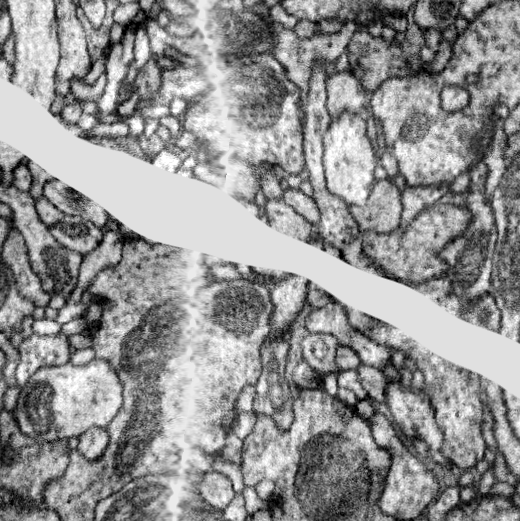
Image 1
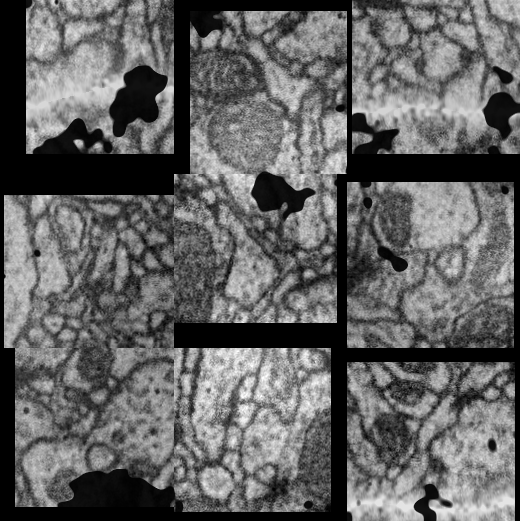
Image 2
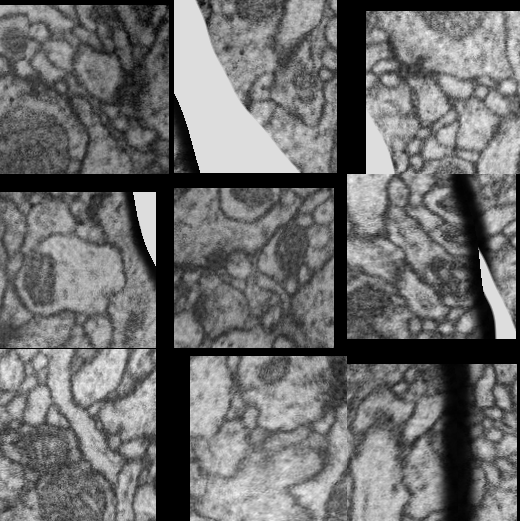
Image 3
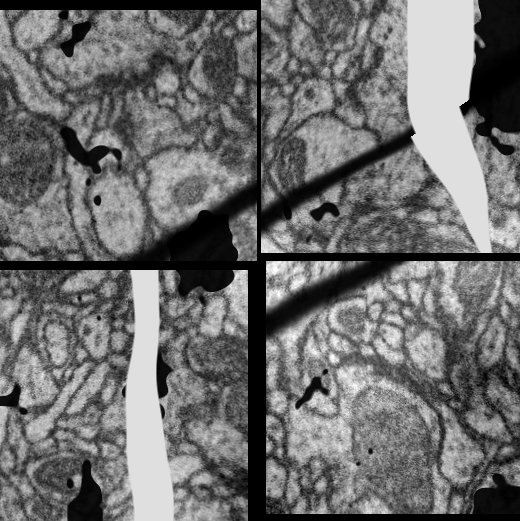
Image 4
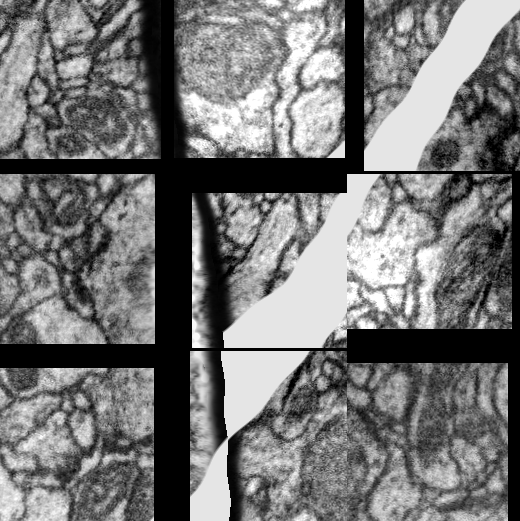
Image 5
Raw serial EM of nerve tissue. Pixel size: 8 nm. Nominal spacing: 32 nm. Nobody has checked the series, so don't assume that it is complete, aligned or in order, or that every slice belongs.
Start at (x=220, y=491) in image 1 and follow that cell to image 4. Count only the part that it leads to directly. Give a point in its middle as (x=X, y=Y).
(x=503, y=227)

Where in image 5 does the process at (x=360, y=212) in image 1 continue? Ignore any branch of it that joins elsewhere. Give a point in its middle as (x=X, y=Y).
(x=372, y=209)

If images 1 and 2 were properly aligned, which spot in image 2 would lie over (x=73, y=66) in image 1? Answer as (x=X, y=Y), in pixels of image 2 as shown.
(x=51, y=282)

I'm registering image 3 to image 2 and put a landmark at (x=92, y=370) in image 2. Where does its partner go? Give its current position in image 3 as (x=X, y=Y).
(x=287, y=254)

